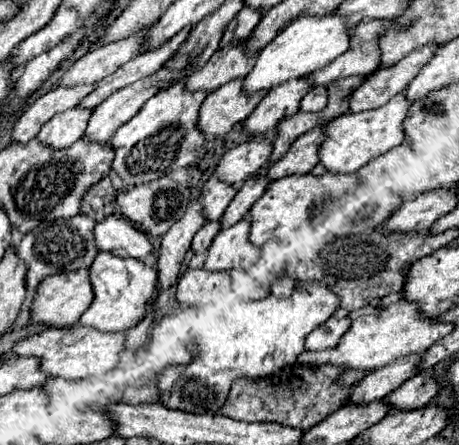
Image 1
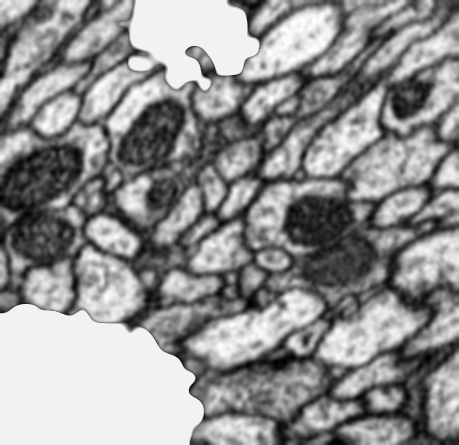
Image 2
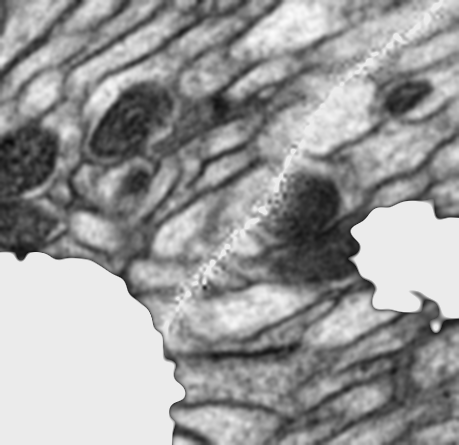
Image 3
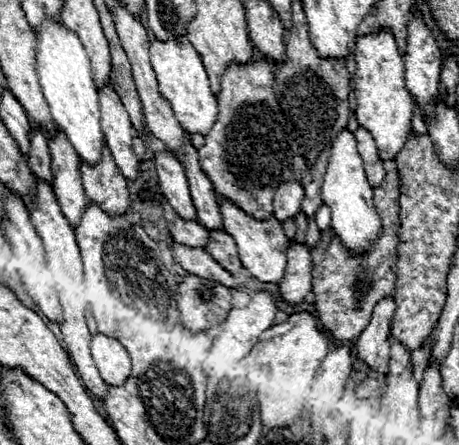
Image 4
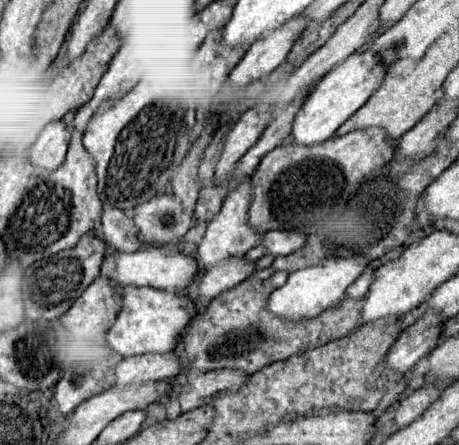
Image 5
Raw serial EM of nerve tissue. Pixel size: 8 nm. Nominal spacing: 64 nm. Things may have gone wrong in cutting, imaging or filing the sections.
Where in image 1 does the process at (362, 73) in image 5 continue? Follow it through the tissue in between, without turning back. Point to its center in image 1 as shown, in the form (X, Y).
(350, 141)

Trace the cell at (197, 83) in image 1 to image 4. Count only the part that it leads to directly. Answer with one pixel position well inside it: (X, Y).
(67, 183)

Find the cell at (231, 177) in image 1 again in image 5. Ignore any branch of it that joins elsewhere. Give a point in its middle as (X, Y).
(251, 124)

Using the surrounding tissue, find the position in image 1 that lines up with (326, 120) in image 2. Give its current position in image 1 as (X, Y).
(351, 115)

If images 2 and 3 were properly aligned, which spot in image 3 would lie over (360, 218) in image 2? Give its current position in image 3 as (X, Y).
(342, 212)

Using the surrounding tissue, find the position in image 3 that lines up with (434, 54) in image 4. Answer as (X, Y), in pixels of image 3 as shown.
(412, 341)

